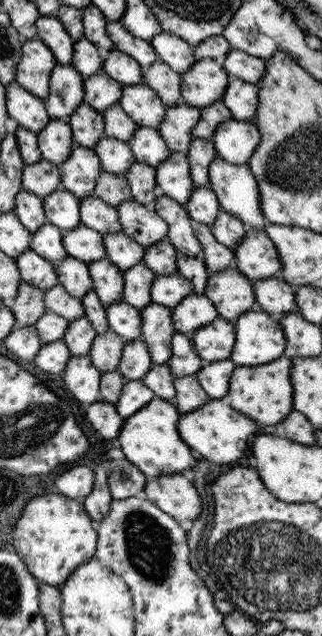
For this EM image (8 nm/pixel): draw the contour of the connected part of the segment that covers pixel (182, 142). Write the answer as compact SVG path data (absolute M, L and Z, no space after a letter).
M186 104L165 107L164 120L157 128L169 151L186 155L192 129L200 120L198 108Z

